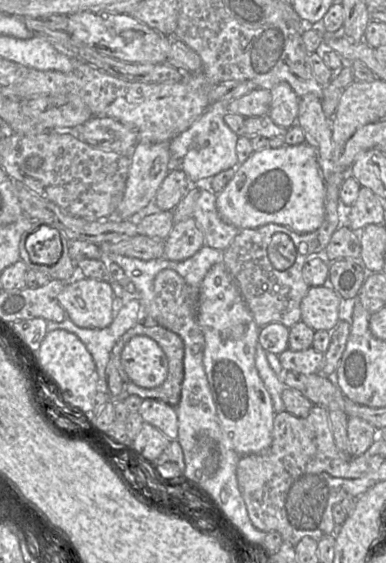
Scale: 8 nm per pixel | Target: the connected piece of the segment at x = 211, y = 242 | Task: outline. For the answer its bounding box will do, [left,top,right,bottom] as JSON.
[192,186,240,251]

